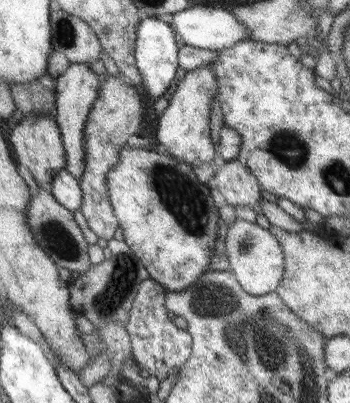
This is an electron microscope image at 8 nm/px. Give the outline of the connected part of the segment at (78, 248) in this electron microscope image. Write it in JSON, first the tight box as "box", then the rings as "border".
{"box":[26,187,91,274],"border":[[[47,187],[39,188],[37,194],[31,196],[27,202],[26,224],[29,233],[33,235],[33,241],[57,267],[79,274],[89,269],[91,264],[88,261],[88,245],[84,236],[77,227],[72,214],[53,198]]]}

